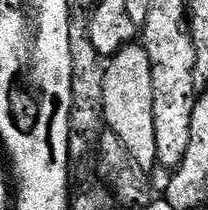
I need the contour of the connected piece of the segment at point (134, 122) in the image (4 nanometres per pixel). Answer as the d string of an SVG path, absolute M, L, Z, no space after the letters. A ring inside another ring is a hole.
M133 44L122 48L105 65L103 85L103 125L122 140L129 159L144 170L157 169L154 144L154 76L150 56L143 45Z

